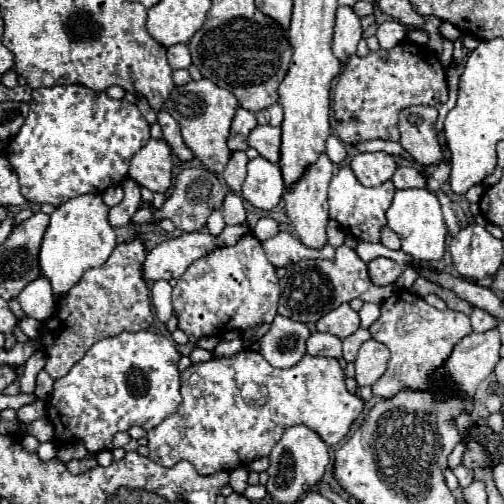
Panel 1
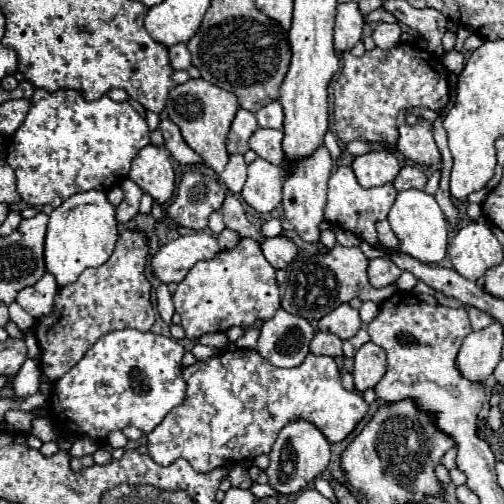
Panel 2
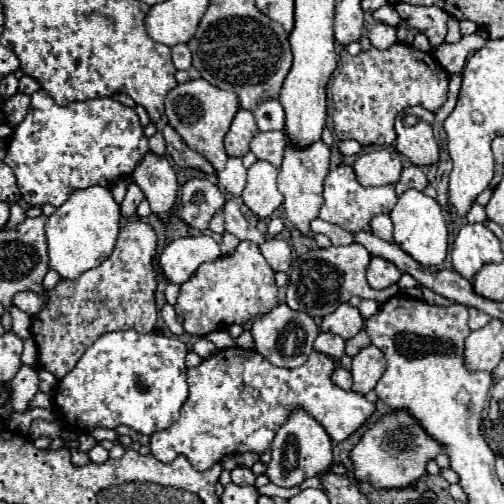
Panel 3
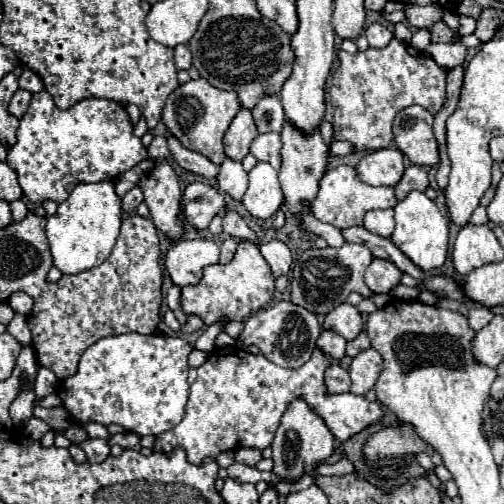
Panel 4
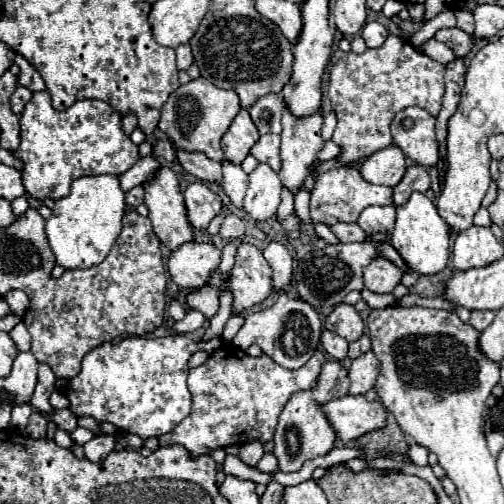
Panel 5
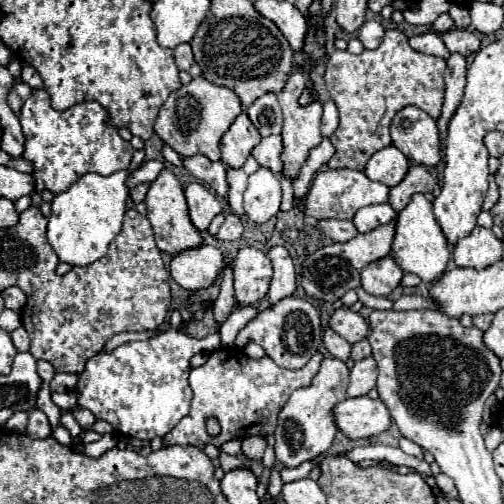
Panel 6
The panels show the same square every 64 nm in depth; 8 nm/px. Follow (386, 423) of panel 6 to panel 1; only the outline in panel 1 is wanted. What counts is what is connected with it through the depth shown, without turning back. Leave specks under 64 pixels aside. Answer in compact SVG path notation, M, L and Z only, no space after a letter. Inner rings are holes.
M242 350L232 358L212 358L208 362L194 364L180 374L180 408L148 432L150 458L166 468L180 460L188 460L202 476L210 476L220 470L232 472L238 468L238 462L248 466L256 458L270 456L270 450L282 438L282 434L296 424L308 426L328 446L334 446L348 434L364 404L358 394L350 394L346 390L344 378L346 374L336 358L308 354L296 366L286 370L270 366L256 350Z

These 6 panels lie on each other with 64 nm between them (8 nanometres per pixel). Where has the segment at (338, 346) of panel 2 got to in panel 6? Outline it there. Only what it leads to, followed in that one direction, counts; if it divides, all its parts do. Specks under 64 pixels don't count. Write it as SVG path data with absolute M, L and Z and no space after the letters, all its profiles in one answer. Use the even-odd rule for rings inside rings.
M330 328L324 332L324 346L338 360L348 360L350 356L350 344Z

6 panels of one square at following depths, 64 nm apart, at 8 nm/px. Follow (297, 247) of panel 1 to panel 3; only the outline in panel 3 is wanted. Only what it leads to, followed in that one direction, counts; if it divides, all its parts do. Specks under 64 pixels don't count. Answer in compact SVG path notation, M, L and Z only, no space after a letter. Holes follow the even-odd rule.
M272 238L272 240L266 240L262 246L262 256L268 260L268 264L272 266L274 272L286 272L290 268L290 262L292 262L292 248L286 240L280 240L280 238Z

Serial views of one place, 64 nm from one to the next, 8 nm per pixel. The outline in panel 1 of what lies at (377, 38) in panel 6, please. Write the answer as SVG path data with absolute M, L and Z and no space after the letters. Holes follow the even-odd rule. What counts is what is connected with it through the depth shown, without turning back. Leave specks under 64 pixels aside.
M388 20L388 22L382 22L382 24L378 26L376 36L378 36L378 42L380 42L380 46L382 46L384 50L392 50L396 44L400 44L400 42L404 40L406 30L404 30L404 26L402 26L400 22Z

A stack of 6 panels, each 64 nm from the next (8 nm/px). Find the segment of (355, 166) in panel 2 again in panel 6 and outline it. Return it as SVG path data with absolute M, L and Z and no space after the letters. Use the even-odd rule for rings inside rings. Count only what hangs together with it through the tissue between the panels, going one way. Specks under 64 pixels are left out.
M388 146L388 148L378 150L368 160L364 174L374 182L382 182L392 188L392 186L400 184L400 180L406 176L408 166L410 166L408 158L396 146Z

